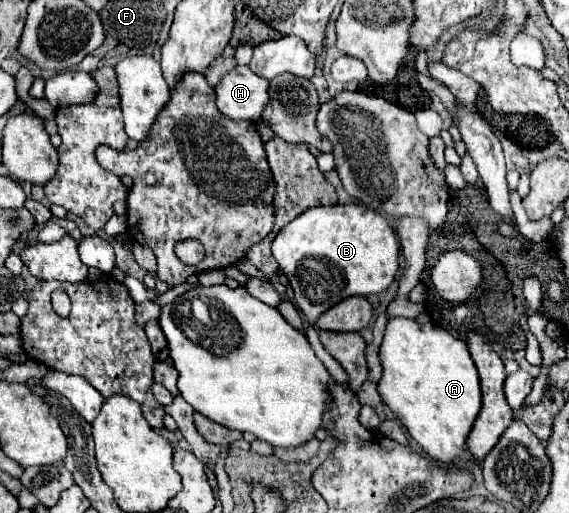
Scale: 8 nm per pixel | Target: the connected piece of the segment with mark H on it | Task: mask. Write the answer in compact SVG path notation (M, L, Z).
M234 67L214 87L216 105L222 115L238 121L260 121L260 115L268 103L268 81L260 79L250 67Z

